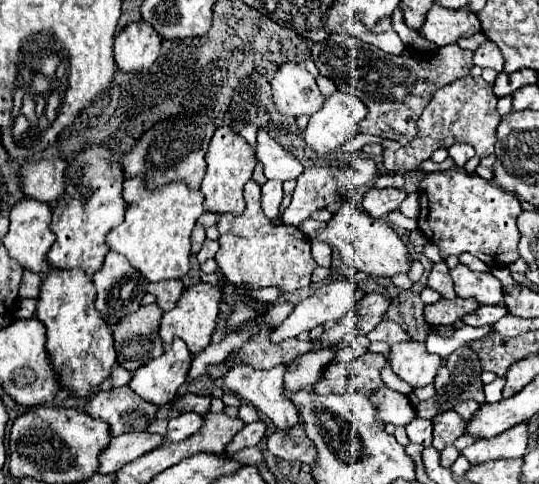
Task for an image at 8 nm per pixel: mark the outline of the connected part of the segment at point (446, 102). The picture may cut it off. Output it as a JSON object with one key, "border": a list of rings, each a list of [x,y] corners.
{"border":[[[481,76],[461,78],[437,90],[431,102],[425,106],[419,124],[417,138],[409,144],[397,144],[395,140],[381,142],[383,146],[383,166],[395,174],[405,174],[407,170],[417,168],[423,160],[431,158],[437,148],[449,148],[457,142],[469,144],[475,148],[479,158],[493,154],[495,130],[501,116],[497,112],[497,96],[493,96],[493,84],[485,82]]]}

